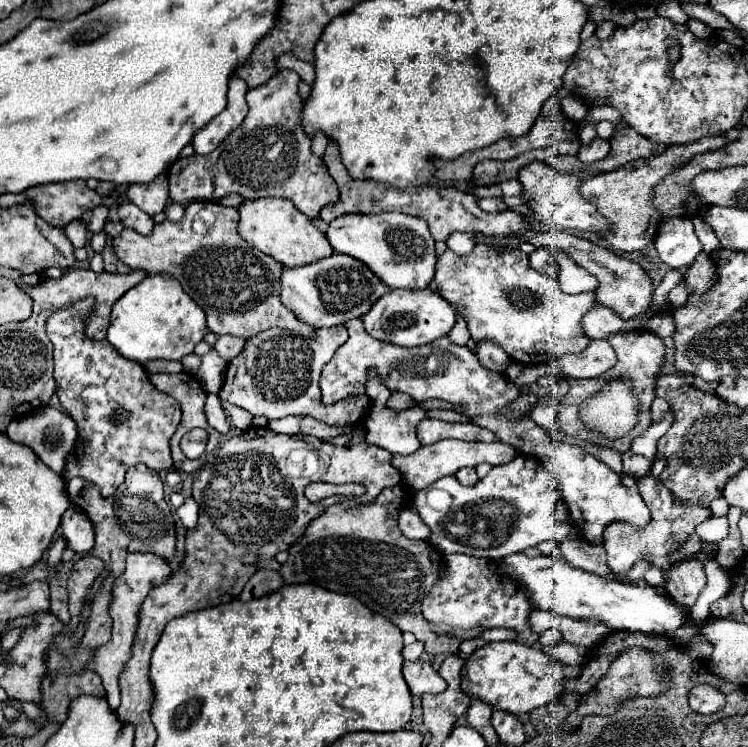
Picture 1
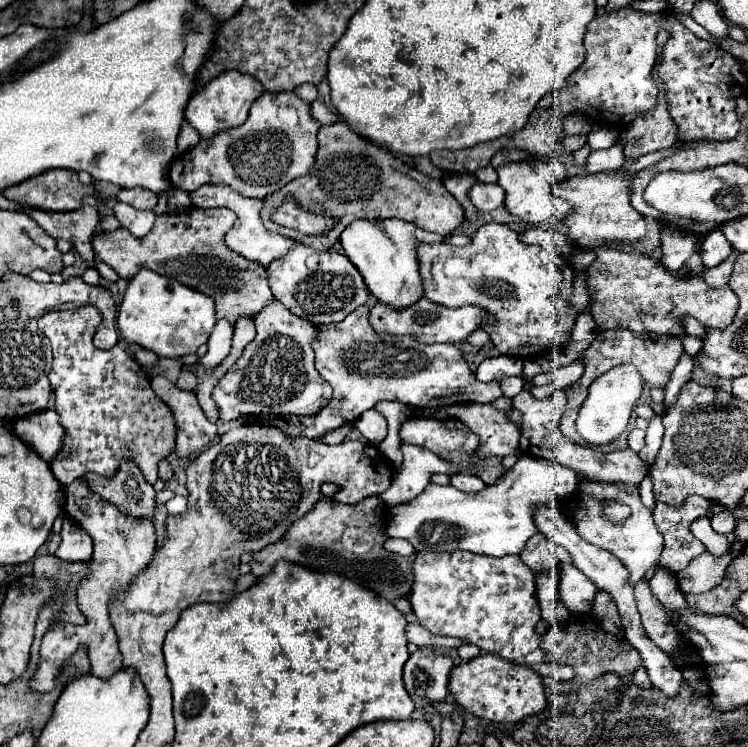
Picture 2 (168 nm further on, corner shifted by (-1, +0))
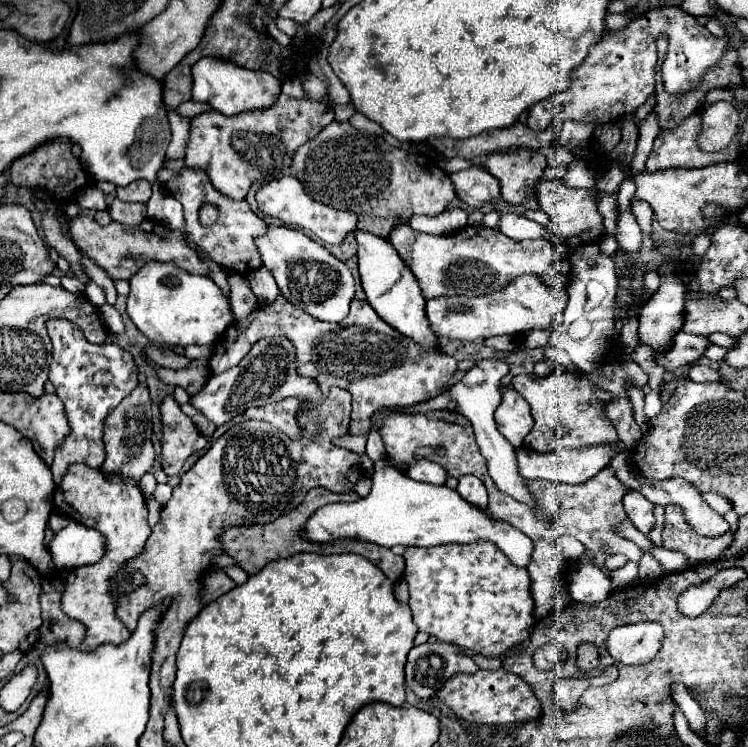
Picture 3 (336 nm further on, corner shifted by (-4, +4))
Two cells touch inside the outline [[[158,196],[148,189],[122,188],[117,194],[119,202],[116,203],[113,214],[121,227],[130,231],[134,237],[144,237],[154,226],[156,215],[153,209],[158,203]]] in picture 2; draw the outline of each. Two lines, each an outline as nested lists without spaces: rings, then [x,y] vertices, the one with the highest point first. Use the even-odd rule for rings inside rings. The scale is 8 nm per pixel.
[[[122,188],[117,194],[119,202],[131,205],[138,210],[153,210],[158,203],[158,196],[159,194],[143,188]]]
[[[123,202],[116,203],[113,214],[120,222],[121,227],[138,238],[150,233],[156,219],[154,210],[138,210]]]

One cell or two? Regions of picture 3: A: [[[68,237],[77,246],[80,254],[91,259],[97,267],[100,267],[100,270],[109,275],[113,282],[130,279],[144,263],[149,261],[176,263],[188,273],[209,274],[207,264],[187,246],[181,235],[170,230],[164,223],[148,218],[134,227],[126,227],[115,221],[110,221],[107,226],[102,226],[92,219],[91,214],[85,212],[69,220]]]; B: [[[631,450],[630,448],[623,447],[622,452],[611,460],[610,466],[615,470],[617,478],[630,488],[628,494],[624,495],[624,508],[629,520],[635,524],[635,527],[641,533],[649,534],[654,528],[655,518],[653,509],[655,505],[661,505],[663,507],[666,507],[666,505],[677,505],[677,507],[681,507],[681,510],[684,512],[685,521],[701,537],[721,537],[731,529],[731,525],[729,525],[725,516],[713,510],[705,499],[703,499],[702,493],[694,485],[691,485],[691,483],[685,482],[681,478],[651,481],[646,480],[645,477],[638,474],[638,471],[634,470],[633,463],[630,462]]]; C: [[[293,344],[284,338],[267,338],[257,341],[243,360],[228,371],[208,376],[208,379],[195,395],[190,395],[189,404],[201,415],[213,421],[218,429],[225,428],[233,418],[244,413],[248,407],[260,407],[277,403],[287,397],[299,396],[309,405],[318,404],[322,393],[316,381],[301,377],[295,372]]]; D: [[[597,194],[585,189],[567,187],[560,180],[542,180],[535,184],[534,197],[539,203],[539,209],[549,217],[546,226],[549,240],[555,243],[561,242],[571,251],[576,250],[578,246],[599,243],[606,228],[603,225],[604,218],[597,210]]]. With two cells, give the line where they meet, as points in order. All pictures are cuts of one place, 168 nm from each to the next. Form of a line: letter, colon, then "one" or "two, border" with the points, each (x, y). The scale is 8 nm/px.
A: one
B: two, border (630, 490), (635, 489), (638, 491), (653, 506)
C: one
D: one

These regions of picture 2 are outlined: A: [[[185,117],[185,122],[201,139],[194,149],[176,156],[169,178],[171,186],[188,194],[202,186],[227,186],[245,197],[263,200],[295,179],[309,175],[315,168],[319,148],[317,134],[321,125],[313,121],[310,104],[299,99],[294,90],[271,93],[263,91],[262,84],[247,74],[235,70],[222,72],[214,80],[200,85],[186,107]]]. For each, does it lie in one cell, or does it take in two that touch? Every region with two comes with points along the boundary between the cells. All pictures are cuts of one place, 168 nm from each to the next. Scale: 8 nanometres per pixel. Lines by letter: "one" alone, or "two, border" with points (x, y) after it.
A: two, border (263, 91), (251, 103), (248, 114), (241, 124), (223, 130), (211, 138), (201, 138)

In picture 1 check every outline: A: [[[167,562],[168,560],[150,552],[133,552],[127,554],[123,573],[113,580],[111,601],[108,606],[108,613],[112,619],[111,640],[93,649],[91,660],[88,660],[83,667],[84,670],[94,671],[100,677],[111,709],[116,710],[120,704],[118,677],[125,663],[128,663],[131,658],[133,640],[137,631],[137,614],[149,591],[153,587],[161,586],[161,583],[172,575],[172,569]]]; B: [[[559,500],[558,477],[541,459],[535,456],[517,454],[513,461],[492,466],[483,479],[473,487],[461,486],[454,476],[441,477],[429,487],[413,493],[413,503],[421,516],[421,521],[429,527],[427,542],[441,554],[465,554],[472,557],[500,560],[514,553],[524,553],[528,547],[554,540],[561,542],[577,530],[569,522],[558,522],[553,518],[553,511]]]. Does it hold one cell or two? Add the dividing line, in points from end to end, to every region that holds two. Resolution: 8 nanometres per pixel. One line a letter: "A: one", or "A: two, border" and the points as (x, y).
A: one
B: one

